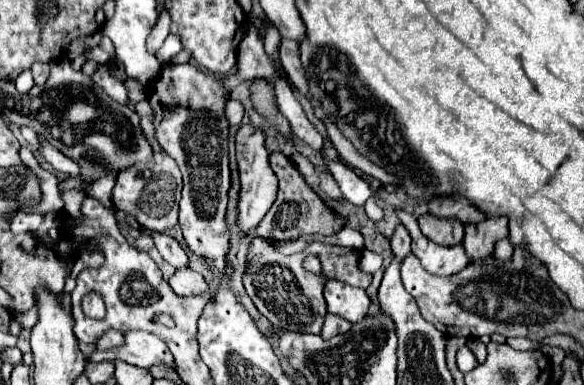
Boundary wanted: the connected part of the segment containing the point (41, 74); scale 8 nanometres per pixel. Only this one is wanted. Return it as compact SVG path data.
M35 63L35 65L31 65L31 73L35 79L35 85L45 85L45 81L49 77L49 65L47 63Z

